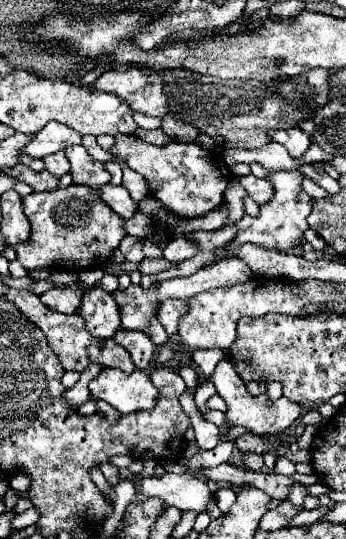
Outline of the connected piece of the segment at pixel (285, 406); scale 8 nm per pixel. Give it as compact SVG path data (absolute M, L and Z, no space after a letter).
M228 360L218 362L218 366L214 370L214 376L210 376L208 382L212 382L216 386L216 394L220 394L228 402L226 418L232 424L236 424L236 426L250 428L258 436L276 436L276 434L282 434L296 418L302 416L302 408L296 402L290 402L284 396L280 400L276 400L276 402L266 400L264 394L262 396L250 396L246 386L244 386L244 382L240 380L240 376L236 374L234 366Z

